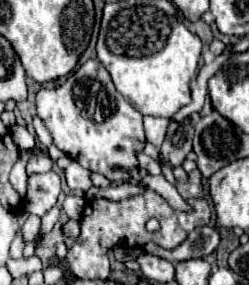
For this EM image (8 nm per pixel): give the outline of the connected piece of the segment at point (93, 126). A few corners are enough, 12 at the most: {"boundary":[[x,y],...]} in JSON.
{"boundary":[[98,59],[36,93],[54,145],[128,179],[142,115]]}

